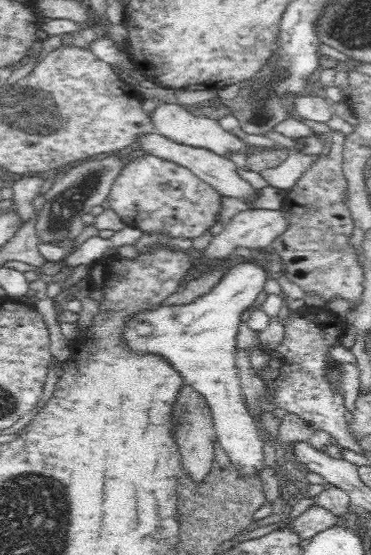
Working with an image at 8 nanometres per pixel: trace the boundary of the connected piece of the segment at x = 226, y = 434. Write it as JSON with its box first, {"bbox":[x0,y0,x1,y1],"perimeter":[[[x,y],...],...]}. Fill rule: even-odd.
{"bbox":[121,260,269,480],"perimeter":[[[246,260],[242,262],[239,265],[236,265],[234,267],[231,267],[230,270],[227,271],[227,273],[222,276],[222,279],[212,290],[196,299],[194,302],[190,302],[190,304],[180,304],[180,306],[155,306],[155,308],[150,308],[150,310],[140,310],[134,312],[134,314],[131,314],[130,321],[126,320],[124,322],[124,326],[122,326],[121,329],[121,344],[123,344],[123,348],[128,350],[128,352],[132,352],[132,355],[134,356],[148,356],[148,355],[154,355],[158,356],[158,358],[162,358],[162,360],[165,360],[166,363],[168,363],[180,376],[183,380],[184,384],[188,385],[189,387],[192,387],[193,390],[205,401],[205,404],[209,407],[209,412],[213,416],[213,427],[214,430],[217,432],[217,444],[219,449],[222,451],[222,453],[226,456],[226,463],[229,465],[230,469],[234,471],[234,477],[238,480],[245,480],[245,479],[252,479],[254,476],[257,476],[259,472],[262,472],[264,470],[265,464],[264,464],[264,443],[260,439],[259,429],[260,426],[258,425],[258,418],[252,414],[250,409],[248,408],[243,390],[240,387],[240,379],[237,375],[237,370],[235,367],[234,362],[234,351],[236,348],[236,337],[239,332],[239,326],[242,322],[242,314],[250,308],[250,306],[257,300],[257,297],[260,293],[265,292],[264,288],[266,286],[266,281],[269,279],[269,273],[264,270],[264,264],[261,262],[257,262],[255,260]],[[146,320],[146,323],[152,324],[153,332],[150,336],[139,336],[136,334],[134,328],[130,328],[130,326],[135,326],[137,323],[142,323]]]}

